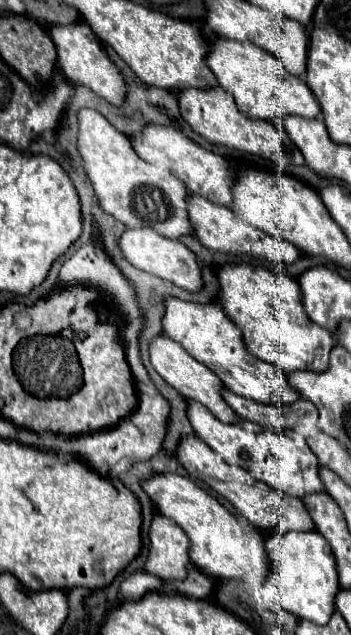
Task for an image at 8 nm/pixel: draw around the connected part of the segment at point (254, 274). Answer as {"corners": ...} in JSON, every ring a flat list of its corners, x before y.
{"corners":[[225,264,217,278,221,286,221,306,241,328,243,340,251,354,271,362,285,374,297,370,325,372,329,368,333,334,321,326,315,326,315,322,307,318,307,312,303,310,303,296,295,280,253,264]]}

